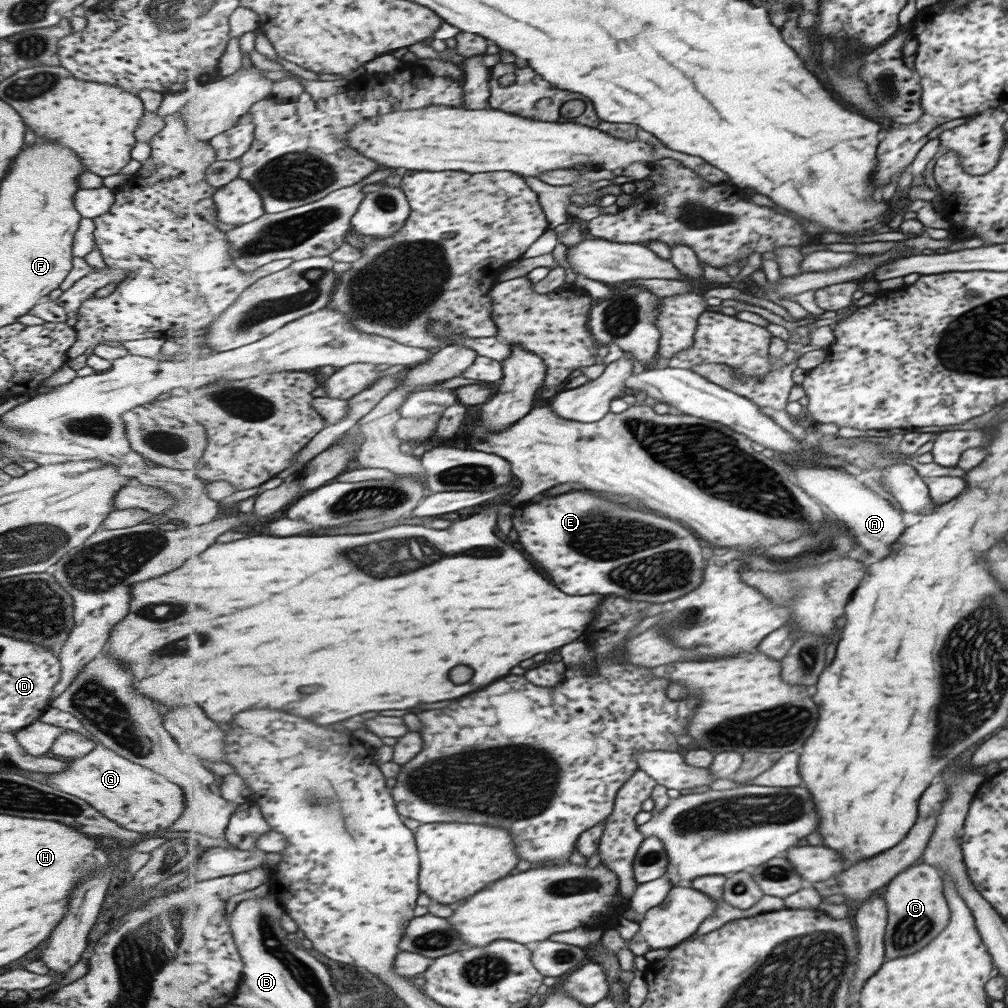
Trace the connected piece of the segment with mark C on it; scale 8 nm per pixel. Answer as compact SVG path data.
M917 864L897 873L885 885L883 900L887 907L885 956L899 958L921 950L931 938L939 935L949 922L945 894L941 894L941 872L935 865Z

